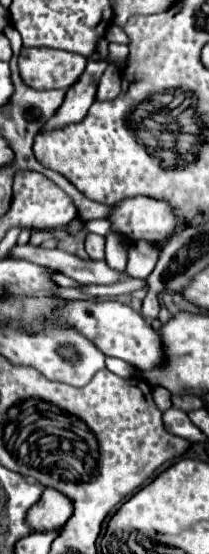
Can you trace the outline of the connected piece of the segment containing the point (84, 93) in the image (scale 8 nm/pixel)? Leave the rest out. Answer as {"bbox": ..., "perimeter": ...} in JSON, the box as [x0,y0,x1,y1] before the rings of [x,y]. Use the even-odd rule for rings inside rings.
{"bbox":[45,59,107,129],"perimeter":[[[93,59],[87,61],[83,77],[79,79],[79,85],[73,85],[67,91],[61,109],[55,113],[53,121],[47,121],[45,129],[57,129],[57,127],[63,127],[69,123],[77,123],[87,115],[89,105],[95,101],[97,85],[99,85],[99,79],[101,79],[105,67],[107,67],[105,61],[93,61]]]}

